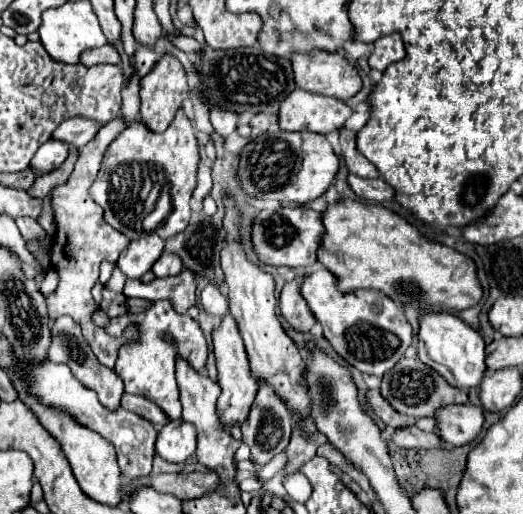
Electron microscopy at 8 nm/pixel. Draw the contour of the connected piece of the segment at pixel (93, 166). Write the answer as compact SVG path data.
M121 118L103 124L101 130L97 132L97 136L87 146L79 148L79 158L77 158L75 168L73 168L71 176L67 178L67 182L61 184L61 186L51 188L51 192L49 192L53 216L55 216L55 222L57 222L57 234L55 234L55 240L53 240L53 258L51 258L51 262L55 264L55 270L61 274L57 290L47 296L49 318L57 320L59 316L67 314L73 320L77 320L79 324L83 324L85 340L89 342L89 346L95 352L95 356L99 358L99 362L105 364L107 368L115 366L117 350L121 346L121 340L119 338L109 338L103 332L103 328L97 328L91 322L91 314L97 310L97 304L95 304L95 300L91 296L91 288L93 288L95 280L99 278L99 264L103 260L117 262L119 254L127 248L129 240L127 240L127 236L123 236L121 232L117 232L115 228L111 228L105 222L103 210L89 198L89 188L95 182L95 176L99 172L99 166L101 166L101 160L103 160L103 154L105 154L107 146L125 128L127 128L127 124Z

